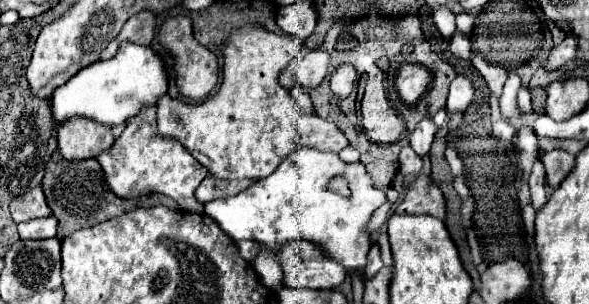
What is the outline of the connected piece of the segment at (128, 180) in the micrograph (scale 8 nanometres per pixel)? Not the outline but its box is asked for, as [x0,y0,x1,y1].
[99,109,209,213]

